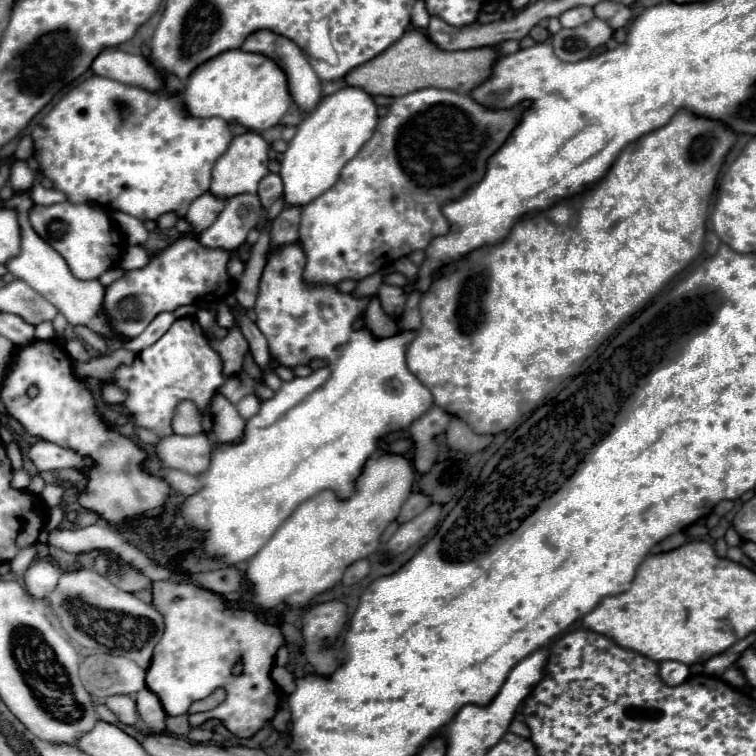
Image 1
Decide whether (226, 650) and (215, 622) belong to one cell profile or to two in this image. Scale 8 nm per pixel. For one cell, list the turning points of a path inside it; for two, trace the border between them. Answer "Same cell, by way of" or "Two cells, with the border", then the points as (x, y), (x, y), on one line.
Same cell, by way of (210, 640)

